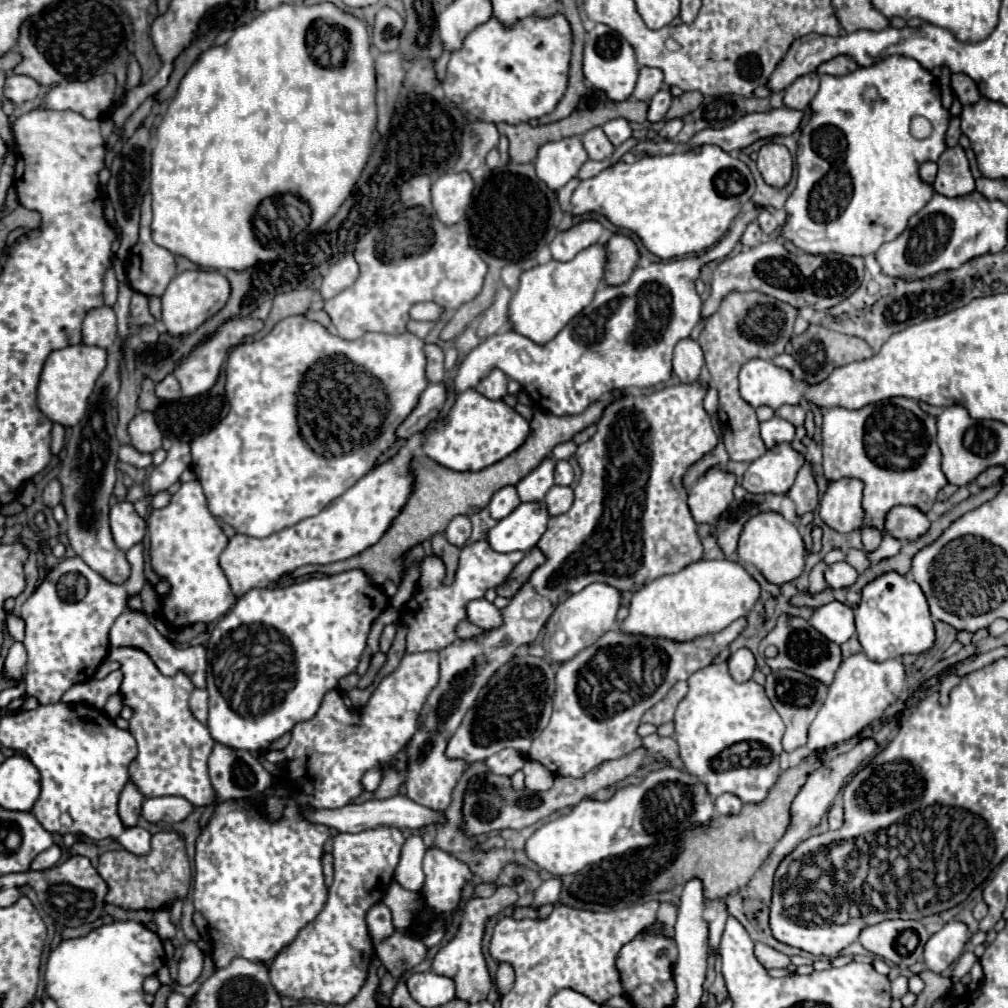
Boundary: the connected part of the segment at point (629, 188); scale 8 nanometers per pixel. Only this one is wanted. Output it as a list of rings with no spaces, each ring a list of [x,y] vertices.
[[[702,145],[698,151],[684,147],[670,155],[644,157],[632,165],[616,163],[596,177],[584,179],[572,195],[572,213],[582,215],[594,211],[606,215],[616,227],[634,231],[644,241],[648,251],[652,251],[660,259],[672,259],[702,253],[714,247],[718,239],[728,233],[732,219],[742,211],[744,203],[752,199],[754,189],[754,177],[746,163],[732,157],[718,145]]]

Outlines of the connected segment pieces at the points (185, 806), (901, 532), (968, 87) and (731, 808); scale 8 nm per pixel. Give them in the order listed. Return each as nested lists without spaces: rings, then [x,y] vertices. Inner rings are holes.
[[[152,797],[142,803],[142,817],[150,823],[177,823],[188,817],[194,807],[182,797]]]
[[[892,507],[884,519],[884,531],[900,541],[914,541],[930,527],[930,519],[916,507]]]
[[[952,73],[950,83],[952,83],[952,87],[954,87],[954,91],[956,91],[962,105],[976,103],[982,97],[980,91],[978,91],[978,85],[966,73]]]
[[[724,793],[716,799],[714,803],[716,811],[720,815],[736,815],[740,809],[742,809],[742,801],[736,797],[736,795],[730,795],[730,793]]]

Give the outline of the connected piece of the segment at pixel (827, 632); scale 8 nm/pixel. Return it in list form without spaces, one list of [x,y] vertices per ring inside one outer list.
[[[832,601],[824,607],[818,607],[812,617],[810,617],[810,625],[822,633],[826,639],[842,645],[844,641],[848,641],[854,633],[854,611],[852,607]]]

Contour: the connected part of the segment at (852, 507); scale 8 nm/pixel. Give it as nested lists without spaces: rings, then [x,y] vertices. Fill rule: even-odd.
[[[852,477],[830,483],[828,491],[820,499],[822,521],[838,533],[850,533],[854,529],[860,529],[864,523],[862,489],[864,483]]]

